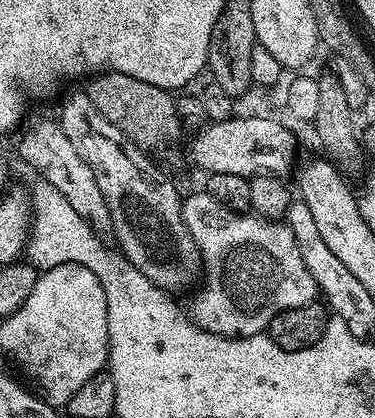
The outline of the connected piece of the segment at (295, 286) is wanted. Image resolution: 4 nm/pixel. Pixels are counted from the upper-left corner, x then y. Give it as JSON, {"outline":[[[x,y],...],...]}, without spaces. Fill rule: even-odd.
{"outline":[[[204,191],[193,193],[190,197],[186,196],[182,200],[181,218],[183,219],[183,223],[187,223],[187,231],[191,231],[191,239],[195,239],[195,243],[197,244],[199,261],[203,266],[203,277],[205,273],[205,282],[202,283],[201,290],[190,299],[189,309],[187,305],[189,320],[203,331],[214,333],[220,337],[255,337],[264,334],[268,330],[271,319],[275,319],[275,315],[279,315],[291,307],[303,307],[310,304],[318,296],[319,290],[315,279],[311,275],[311,271],[307,271],[307,263],[303,263],[303,255],[299,251],[295,235],[289,230],[288,225],[278,223],[273,219],[256,216],[252,212],[236,213],[231,207],[223,207],[223,203],[219,203],[219,199],[215,199],[210,193]]]}

